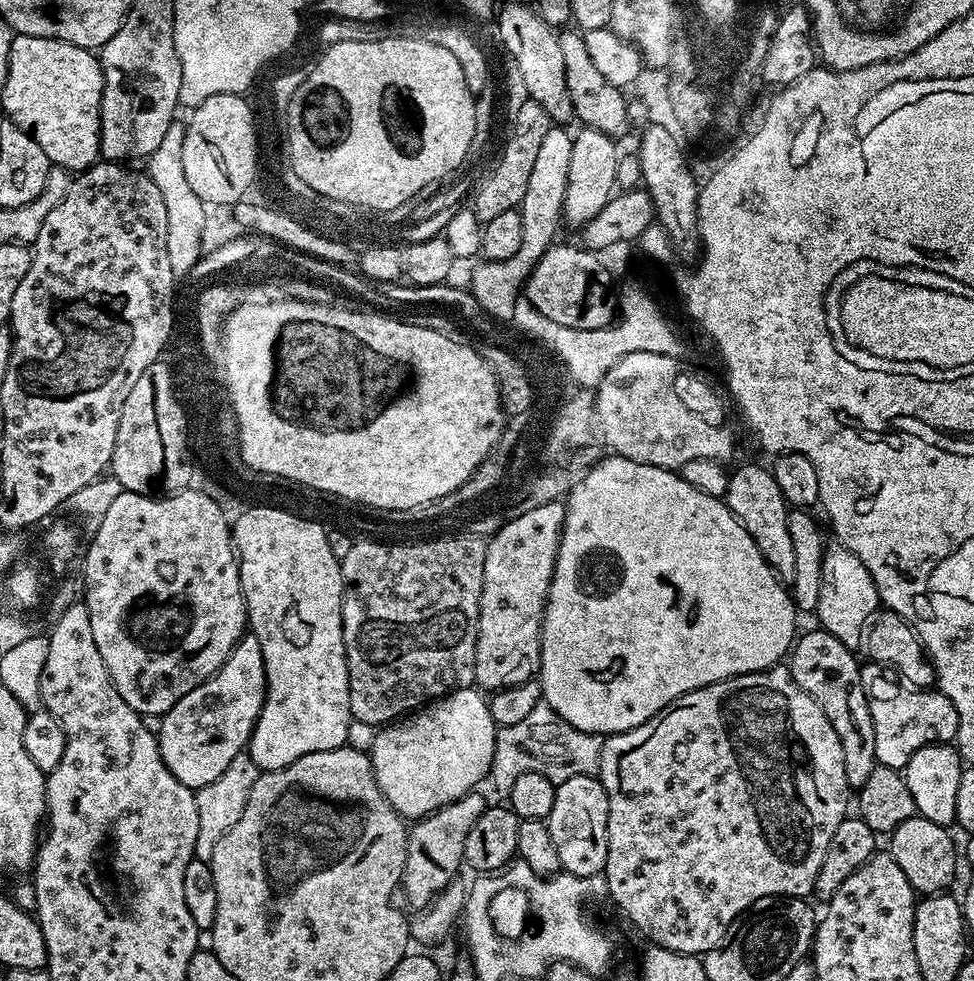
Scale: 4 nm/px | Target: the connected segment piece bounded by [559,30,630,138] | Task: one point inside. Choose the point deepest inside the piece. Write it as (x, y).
(598, 105)

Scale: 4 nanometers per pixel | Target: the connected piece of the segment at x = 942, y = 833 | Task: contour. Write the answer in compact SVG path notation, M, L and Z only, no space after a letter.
M917 814L902 822L902 826L898 826L890 833L892 840L890 855L894 858L894 862L898 862L902 874L906 874L906 882L910 882L910 886L918 894L934 896L951 889L948 887L956 876L958 844L956 848L948 832L951 831L945 825L935 824Z

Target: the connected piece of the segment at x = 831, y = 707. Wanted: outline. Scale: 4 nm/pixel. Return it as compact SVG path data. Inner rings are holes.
M823 630L815 631L808 632L805 636L803 633L793 643L786 667L796 685L806 690L806 694L810 694L810 698L814 698L818 706L822 706L822 714L830 718L830 726L834 726L834 734L838 734L842 742L848 787L859 790L877 765L874 754L874 722L870 718L868 699L862 690L860 677L862 664L861 661L856 661L857 653L838 642L838 638Z

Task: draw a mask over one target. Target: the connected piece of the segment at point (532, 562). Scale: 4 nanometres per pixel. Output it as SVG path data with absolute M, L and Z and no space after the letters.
M552 500L542 506L534 506L534 510L525 512L517 511L516 517L505 519L504 524L493 532L488 540L488 549L486 550L486 566L482 574L482 594L480 595L480 609L478 610L478 642L474 650L474 674L476 675L476 684L479 685L485 693L491 694L498 692L502 688L518 686L522 682L533 679L540 671L540 635L542 634L542 622L544 621L544 607L548 601L548 591L550 582L554 574L556 565L556 555L560 545L560 531L564 528L564 509L565 505L560 500Z

